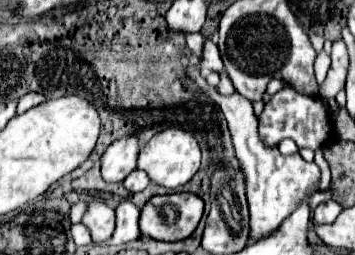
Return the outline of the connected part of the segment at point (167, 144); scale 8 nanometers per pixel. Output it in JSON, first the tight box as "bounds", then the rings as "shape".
{"bounds":[138,128,200,188],"shape":[[[166,128],[150,138],[150,142],[138,154],[138,168],[148,174],[154,184],[166,188],[178,188],[198,172],[200,168],[200,148],[192,134],[182,128]]]}

